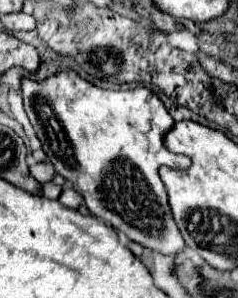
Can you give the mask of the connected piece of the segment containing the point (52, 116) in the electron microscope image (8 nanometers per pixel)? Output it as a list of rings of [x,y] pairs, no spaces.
[[[73,69],[59,71],[41,81],[23,77],[21,89],[27,117],[43,145],[47,159],[53,163],[55,171],[71,181],[73,189],[83,195],[91,215],[105,219],[115,229],[123,231],[131,241],[161,251],[163,255],[177,255],[185,243],[169,211],[167,193],[157,169],[161,165],[187,169],[191,165],[191,159],[185,155],[175,155],[163,145],[163,133],[169,131],[175,123],[163,101],[149,87],[135,87],[127,91],[101,89],[79,77]]]

